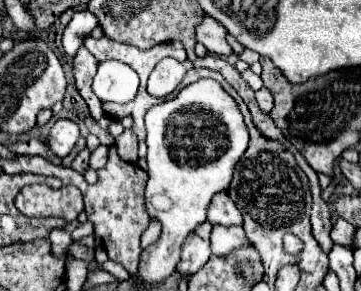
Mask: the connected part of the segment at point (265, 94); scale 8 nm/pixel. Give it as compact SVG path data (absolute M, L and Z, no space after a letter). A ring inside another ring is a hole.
M262 88L262 90L256 92L256 102L258 102L258 108L260 108L264 114L270 114L274 100L272 100L272 96L270 96L270 92L268 92L266 88Z

